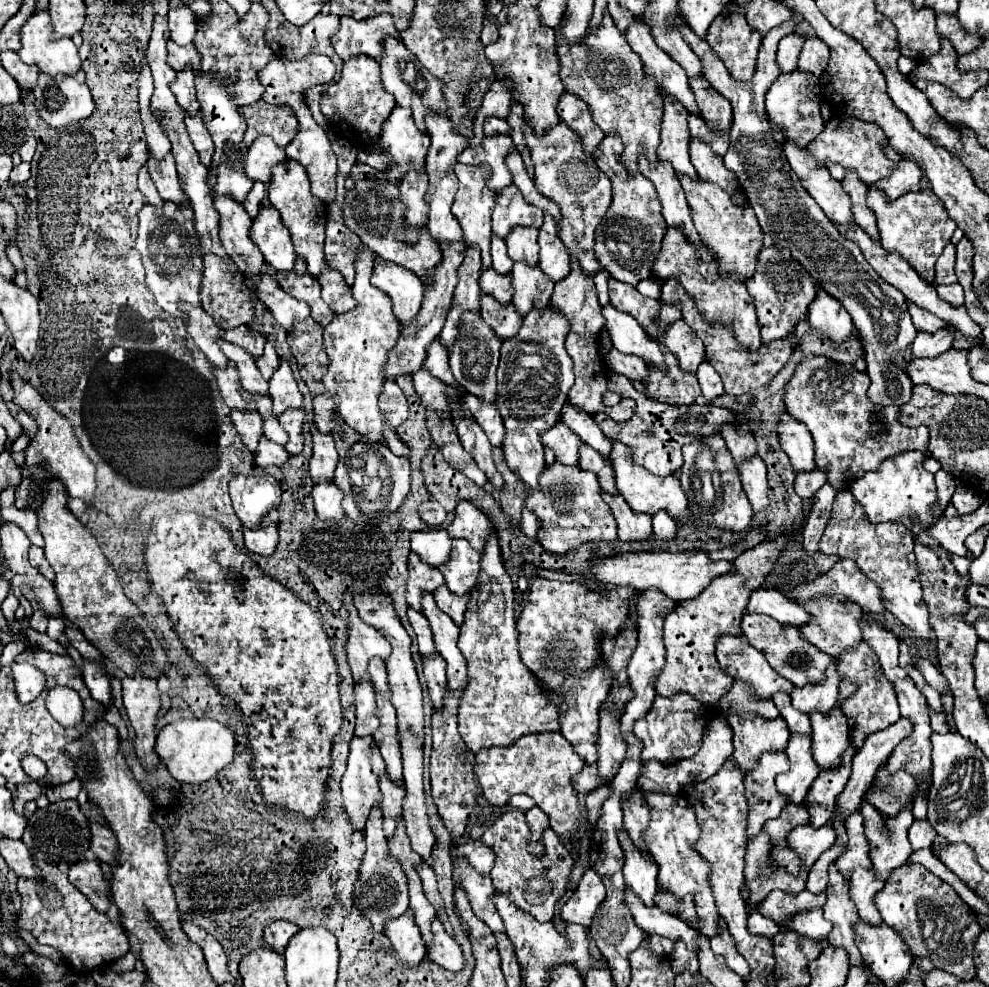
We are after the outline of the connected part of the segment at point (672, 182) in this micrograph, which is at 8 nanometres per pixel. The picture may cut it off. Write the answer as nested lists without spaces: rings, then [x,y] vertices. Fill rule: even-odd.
[[[643,159],[643,163],[639,163],[639,171],[653,181],[659,201],[663,205],[663,217],[667,221],[669,227],[679,227],[683,229],[683,233],[687,235],[687,239],[693,245],[701,245],[701,239],[693,227],[691,221],[691,209],[687,205],[685,193],[679,185],[679,181],[675,179],[675,171],[671,171],[669,163],[655,163],[655,167],[651,167],[651,163],[647,163],[647,159]]]

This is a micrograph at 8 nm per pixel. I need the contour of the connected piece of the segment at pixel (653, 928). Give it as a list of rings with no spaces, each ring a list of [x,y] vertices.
[[[625,887],[625,905],[631,909],[637,927],[641,927],[643,931],[667,937],[671,941],[683,939],[691,951],[697,951],[697,931],[693,931],[673,915],[663,915],[663,911],[659,911],[657,907],[645,907],[643,901],[629,887]]]

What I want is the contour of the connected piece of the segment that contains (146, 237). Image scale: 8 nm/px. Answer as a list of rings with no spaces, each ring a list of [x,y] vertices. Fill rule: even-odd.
[[[171,201],[163,203],[163,207],[143,205],[137,213],[139,217],[139,237],[137,249],[141,251],[143,267],[147,271],[147,287],[153,291],[157,305],[183,319],[183,313],[177,309],[179,301],[187,301],[191,305],[199,305],[199,281],[203,273],[203,259],[199,255],[199,237],[193,227],[193,209],[179,207]]]

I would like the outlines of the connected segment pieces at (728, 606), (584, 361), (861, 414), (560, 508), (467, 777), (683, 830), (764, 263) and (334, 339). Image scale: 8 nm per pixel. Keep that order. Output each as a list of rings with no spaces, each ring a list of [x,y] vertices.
[[[797,529],[783,531],[771,535],[769,539],[761,541],[757,547],[741,553],[735,563],[735,575],[719,575],[713,579],[705,591],[695,597],[687,599],[685,603],[677,603],[677,607],[665,617],[665,667],[657,677],[657,695],[669,697],[673,691],[691,693],[699,699],[705,707],[715,707],[723,695],[733,685],[733,679],[725,675],[715,659],[715,639],[723,633],[741,635],[741,617],[749,601],[749,593],[761,587],[767,575],[775,569],[775,563],[781,557],[781,551],[787,543],[797,535]]]
[[[571,259],[571,273],[567,275],[567,279],[563,279],[563,283],[555,283],[551,305],[555,309],[559,309],[571,323],[571,331],[565,339],[565,349],[575,363],[575,385],[571,387],[571,403],[589,415],[607,411],[607,407],[601,401],[603,393],[607,391],[607,365],[603,363],[603,359],[599,355],[599,345],[597,345],[599,333],[605,325],[605,319],[601,315],[601,305],[597,301],[593,277],[583,275],[583,271],[579,271],[579,263],[575,263],[575,259]]]
[[[807,355],[801,359],[795,375],[789,379],[785,387],[785,407],[787,413],[807,425],[815,441],[815,463],[819,469],[827,471],[829,483],[841,491],[845,481],[859,479],[867,471],[877,471],[879,463],[887,457],[893,457],[903,451],[927,451],[929,433],[927,427],[909,429],[899,423],[897,411],[899,407],[887,407],[881,411],[881,421],[887,429],[887,435],[879,439],[869,437],[871,413],[875,405],[867,397],[869,379],[867,373],[859,373],[853,365],[837,363],[827,357]]]
[[[493,447],[493,459],[497,465],[497,471],[503,475],[505,485],[499,493],[499,503],[503,509],[503,515],[509,519],[509,523],[519,529],[519,519],[523,507],[529,511],[535,511],[539,515],[541,527],[539,527],[539,543],[545,551],[563,555],[571,551],[573,547],[579,547],[585,541],[615,541],[617,529],[615,529],[615,517],[611,515],[611,509],[601,499],[601,487],[595,479],[595,473],[583,471],[581,467],[567,467],[563,463],[553,463],[543,469],[543,475],[539,477],[539,491],[527,491],[525,483],[503,463],[503,459],[497,463],[497,453],[503,453],[501,447]]]
[[[447,691],[447,697],[443,699],[443,709],[433,711],[431,717],[431,737],[433,737],[433,751],[431,751],[431,795],[437,805],[437,813],[441,821],[445,823],[449,835],[451,835],[451,845],[455,847],[457,839],[463,837],[469,815],[473,813],[477,805],[477,783],[475,783],[475,773],[473,773],[473,763],[475,755],[471,749],[463,743],[459,731],[457,731],[457,709],[459,709],[459,697],[461,695],[451,695]]]
[[[645,791],[643,797],[649,805],[649,815],[651,815],[647,831],[643,831],[643,841],[647,843],[651,857],[659,865],[659,879],[657,879],[659,885],[677,897],[685,897],[687,893],[691,893],[695,897],[695,907],[697,907],[697,923],[693,927],[707,937],[717,935],[719,913],[709,885],[711,867],[697,851],[691,849],[691,843],[695,843],[701,833],[693,807],[681,795],[659,795],[655,791]]]
[[[775,245],[761,247],[757,255],[755,273],[751,275],[751,279],[747,279],[745,285],[757,307],[763,341],[775,341],[795,331],[797,321],[801,321],[807,315],[807,309],[817,293],[815,283],[811,281],[809,273],[801,267],[801,263],[793,259],[789,251],[783,251]]]
[[[361,245],[355,261],[357,275],[351,287],[353,297],[357,299],[357,307],[349,313],[335,315],[335,319],[325,327],[323,349],[329,357],[329,365],[323,383],[329,393],[333,393],[337,413],[343,417],[343,421],[373,443],[383,443],[381,431],[387,423],[383,421],[381,411],[377,407],[377,397],[383,387],[383,365],[387,361],[387,353],[395,347],[399,339],[399,321],[393,315],[391,299],[387,299],[383,291],[369,283],[375,263],[373,259],[375,253]]]

